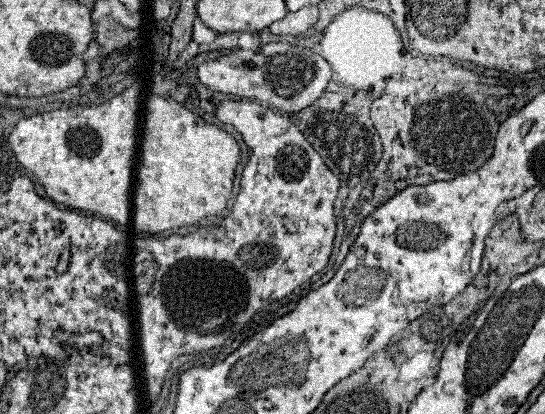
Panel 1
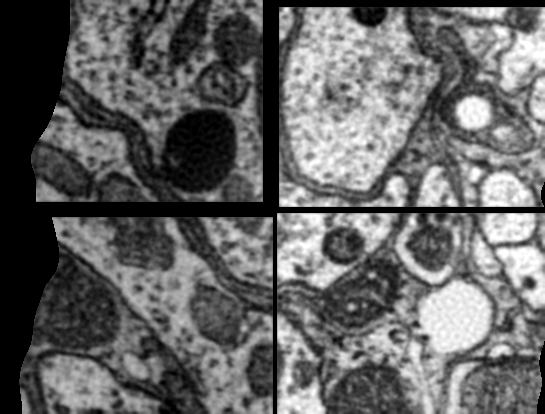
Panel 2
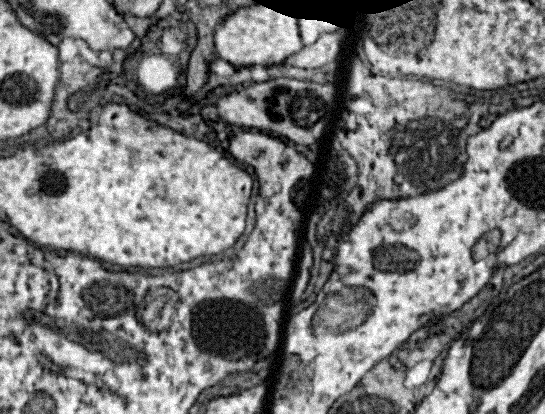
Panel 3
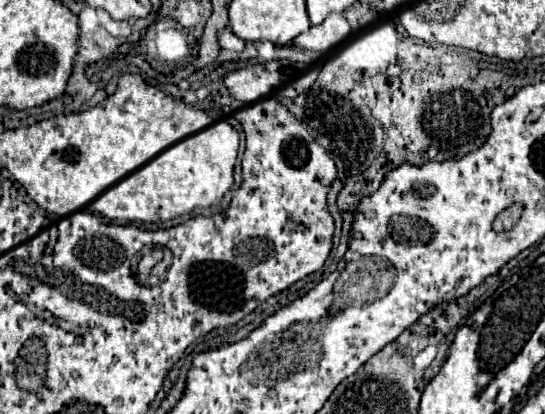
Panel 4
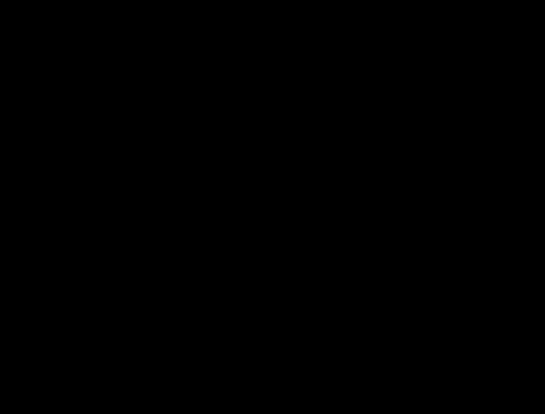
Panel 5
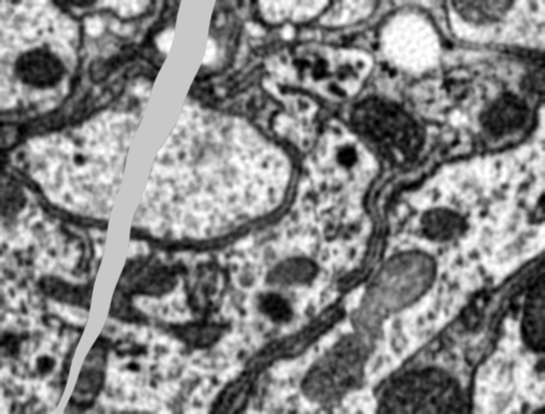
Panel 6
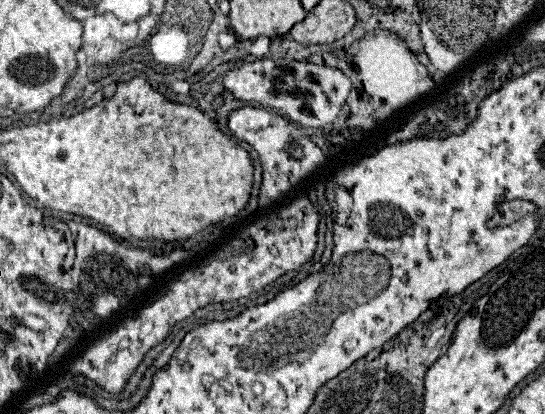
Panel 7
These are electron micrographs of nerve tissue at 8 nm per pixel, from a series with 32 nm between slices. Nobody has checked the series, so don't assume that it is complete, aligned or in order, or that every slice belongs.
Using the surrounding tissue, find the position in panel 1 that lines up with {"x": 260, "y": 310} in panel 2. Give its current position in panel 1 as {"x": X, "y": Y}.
{"x": 354, "y": 243}

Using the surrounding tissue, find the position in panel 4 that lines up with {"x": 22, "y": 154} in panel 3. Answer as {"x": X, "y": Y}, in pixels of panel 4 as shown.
{"x": 41, "y": 124}

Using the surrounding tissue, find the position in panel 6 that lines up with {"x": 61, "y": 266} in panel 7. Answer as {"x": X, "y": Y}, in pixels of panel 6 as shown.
{"x": 78, "y": 267}

